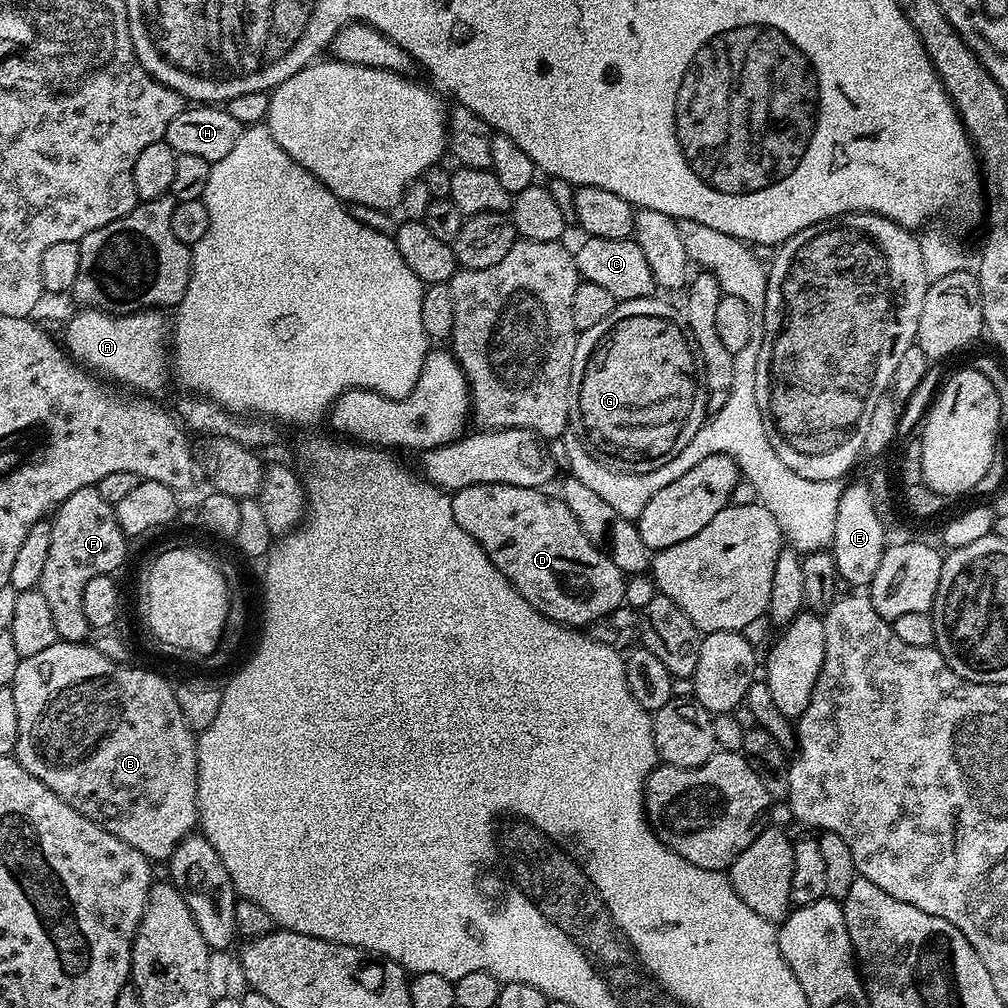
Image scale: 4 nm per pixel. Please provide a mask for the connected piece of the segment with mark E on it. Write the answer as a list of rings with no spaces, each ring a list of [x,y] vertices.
[[[865,481],[845,485],[838,504],[830,551],[835,558],[837,577],[862,588],[871,585],[874,574],[888,545],[886,526],[880,520],[873,502],[870,485]]]

